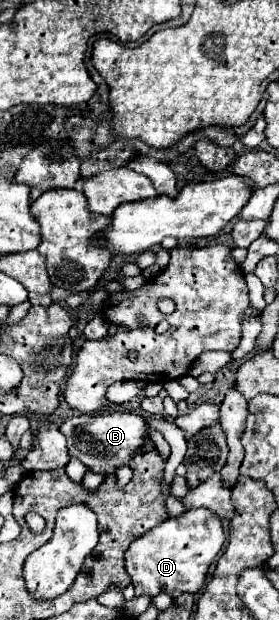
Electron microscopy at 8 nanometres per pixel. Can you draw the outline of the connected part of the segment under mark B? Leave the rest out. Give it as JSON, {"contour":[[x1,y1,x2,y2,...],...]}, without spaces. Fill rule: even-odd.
{"contour":[[100,413,100,415,78,415,70,417,60,425,62,435,68,441,68,451,72,457,78,457,88,469,108,475,114,473,118,465,128,465,130,457,142,445,148,427,144,417,136,413]]}

